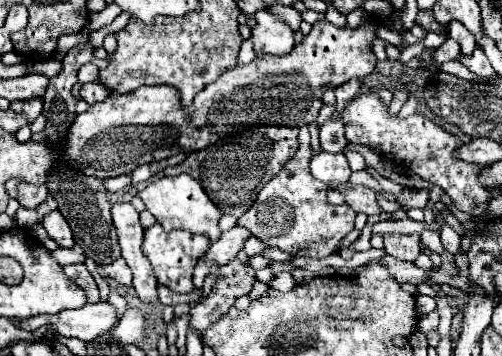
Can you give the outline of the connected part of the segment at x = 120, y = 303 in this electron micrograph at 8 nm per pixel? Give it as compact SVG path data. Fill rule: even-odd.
M116 291L116 293L109 294L108 302L116 308L116 312L117 312L117 321L115 322L115 324L113 326L113 328L114 328L115 326L118 325L120 319L122 318L122 316L126 310L127 302L122 295L117 294L117 291Z

